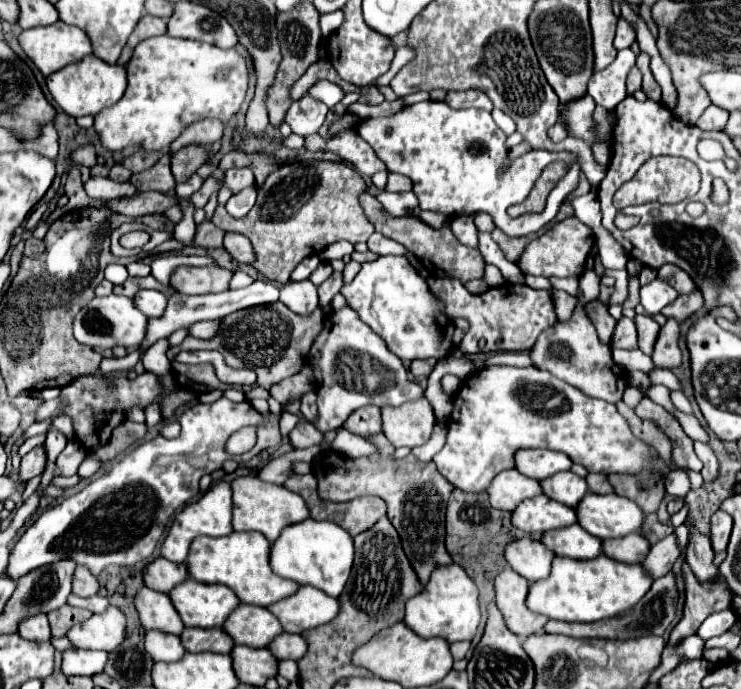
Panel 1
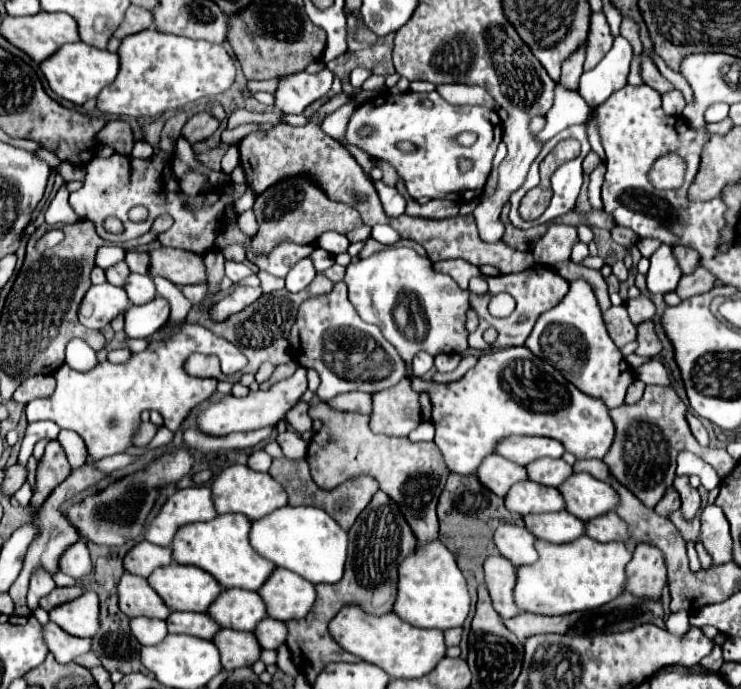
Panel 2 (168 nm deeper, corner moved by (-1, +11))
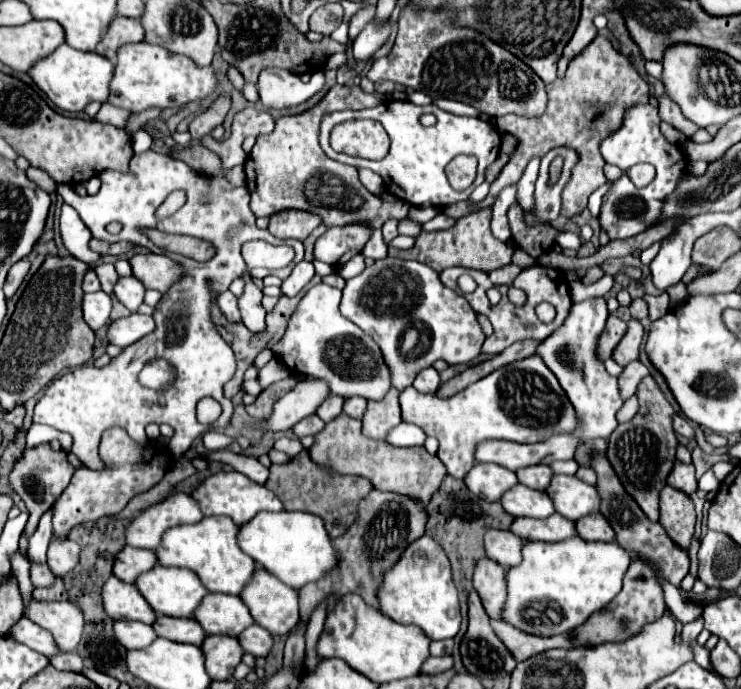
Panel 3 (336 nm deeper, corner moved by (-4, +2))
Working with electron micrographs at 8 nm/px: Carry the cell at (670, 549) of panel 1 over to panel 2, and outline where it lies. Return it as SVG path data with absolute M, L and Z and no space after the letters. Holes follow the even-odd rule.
M637 543L633 559L627 565L627 575L627 591L641 593L641 597L661 597L661 589L667 581L667 567L661 549L649 543Z

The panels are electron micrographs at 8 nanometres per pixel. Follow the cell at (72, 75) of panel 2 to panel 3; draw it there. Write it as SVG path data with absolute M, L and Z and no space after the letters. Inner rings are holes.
M64 44L56 48L52 54L40 58L32 66L32 70L28 70L28 76L58 108L68 112L80 112L92 100L98 100L98 102L108 100L108 94L110 94L108 84L112 80L112 72L114 72L114 64L108 58L96 52L74 50Z

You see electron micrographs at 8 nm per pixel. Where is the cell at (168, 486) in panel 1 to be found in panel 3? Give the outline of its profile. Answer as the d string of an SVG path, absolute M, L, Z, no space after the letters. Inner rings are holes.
M320 378L302 380L274 404L272 416L260 426L268 430L290 430L302 418L316 414L318 406L328 396L330 396L330 388L326 380Z

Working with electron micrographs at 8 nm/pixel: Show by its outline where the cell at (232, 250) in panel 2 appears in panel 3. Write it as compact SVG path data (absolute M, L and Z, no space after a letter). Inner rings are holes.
M244 276L244 280L246 280L246 290L240 296L240 300L238 300L238 308L240 308L240 314L242 314L242 322L244 322L244 326L250 332L260 334L266 328L266 322L264 322L266 310L260 304L262 290L248 276Z

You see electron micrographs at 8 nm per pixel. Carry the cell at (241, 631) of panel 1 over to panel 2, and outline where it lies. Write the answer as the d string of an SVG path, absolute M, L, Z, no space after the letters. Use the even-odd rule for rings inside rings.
M223 589L221 597L209 607L209 615L227 629L249 631L267 617L267 607L259 593L243 589Z

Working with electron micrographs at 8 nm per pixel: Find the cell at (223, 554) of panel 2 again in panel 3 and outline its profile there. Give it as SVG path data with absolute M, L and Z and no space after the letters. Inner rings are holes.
M204 516L196 524L174 526L162 534L160 546L154 550L158 564L162 566L182 566L198 574L200 582L208 592L222 592L222 594L240 594L246 586L248 578L254 570L254 560L240 550L236 544L238 528L234 526L232 518L208 518Z

